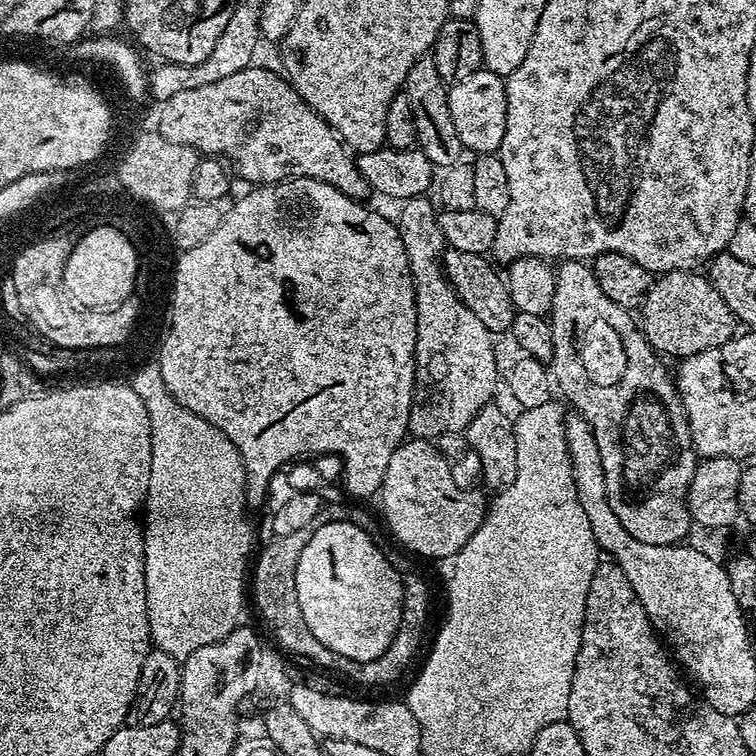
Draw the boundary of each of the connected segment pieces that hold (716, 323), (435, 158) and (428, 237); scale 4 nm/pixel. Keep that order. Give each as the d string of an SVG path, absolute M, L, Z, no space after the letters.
M673 270L657 275L652 281L652 289L646 294L643 304L638 309L638 323L641 332L648 339L648 344L664 358L669 358L668 356L687 358L702 350L722 346L727 340L733 339L738 332L737 318L730 310L730 306L726 306L726 302L722 300L722 294L718 294L718 290L707 275L696 270L686 272Z
M431 55L424 56L410 66L410 74L406 74L402 89L402 94L410 98L410 110L414 110L416 147L440 170L461 163L463 156L460 155L466 152L462 138L458 138L458 130L454 130L454 118L450 118L448 89L449 85L438 74L438 66L434 66Z
M427 195L415 196L399 205L398 227L412 271L412 285L416 288L416 386L412 389L412 409L408 430L413 437L435 441L447 432L463 433L471 418L468 417L468 316L470 310L458 298L444 276L441 257L446 241L439 229L438 208L428 201Z

